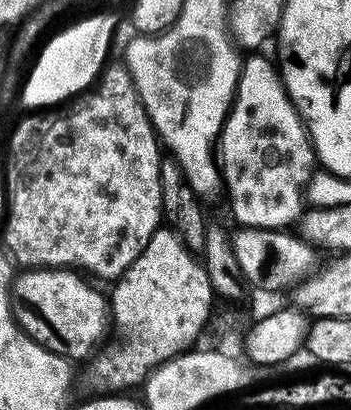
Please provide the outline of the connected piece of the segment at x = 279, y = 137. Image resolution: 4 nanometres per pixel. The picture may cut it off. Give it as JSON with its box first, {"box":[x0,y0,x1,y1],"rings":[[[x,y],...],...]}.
{"box":[219,53,319,231],"rings":[[[265,53],[250,54],[242,62],[237,94],[221,127],[219,166],[238,224],[280,231],[292,228],[306,210],[307,188],[319,164],[305,122],[281,80],[278,64],[261,54]]]}

